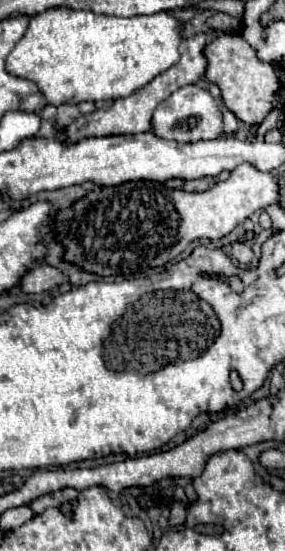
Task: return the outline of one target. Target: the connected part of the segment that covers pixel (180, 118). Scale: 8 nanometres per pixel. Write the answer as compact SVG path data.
M186 85L174 91L166 101L162 101L152 115L150 133L160 139L170 139L178 143L196 143L202 139L216 139L222 135L222 113L212 95L196 85Z

